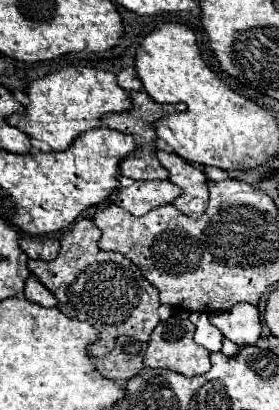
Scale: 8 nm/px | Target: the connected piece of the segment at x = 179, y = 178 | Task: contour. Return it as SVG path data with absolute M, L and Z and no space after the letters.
M156 150L156 156L160 164L166 166L170 174L168 180L182 188L182 194L174 198L174 206L192 218L200 218L206 212L206 202L208 202L206 176L194 164L186 162L178 154Z

